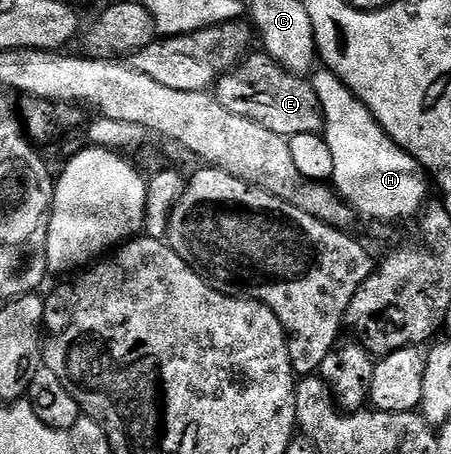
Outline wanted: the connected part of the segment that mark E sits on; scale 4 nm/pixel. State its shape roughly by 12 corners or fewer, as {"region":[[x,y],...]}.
{"region":[[264,51],[217,78],[227,111],[286,139],[320,134],[312,84]]}

